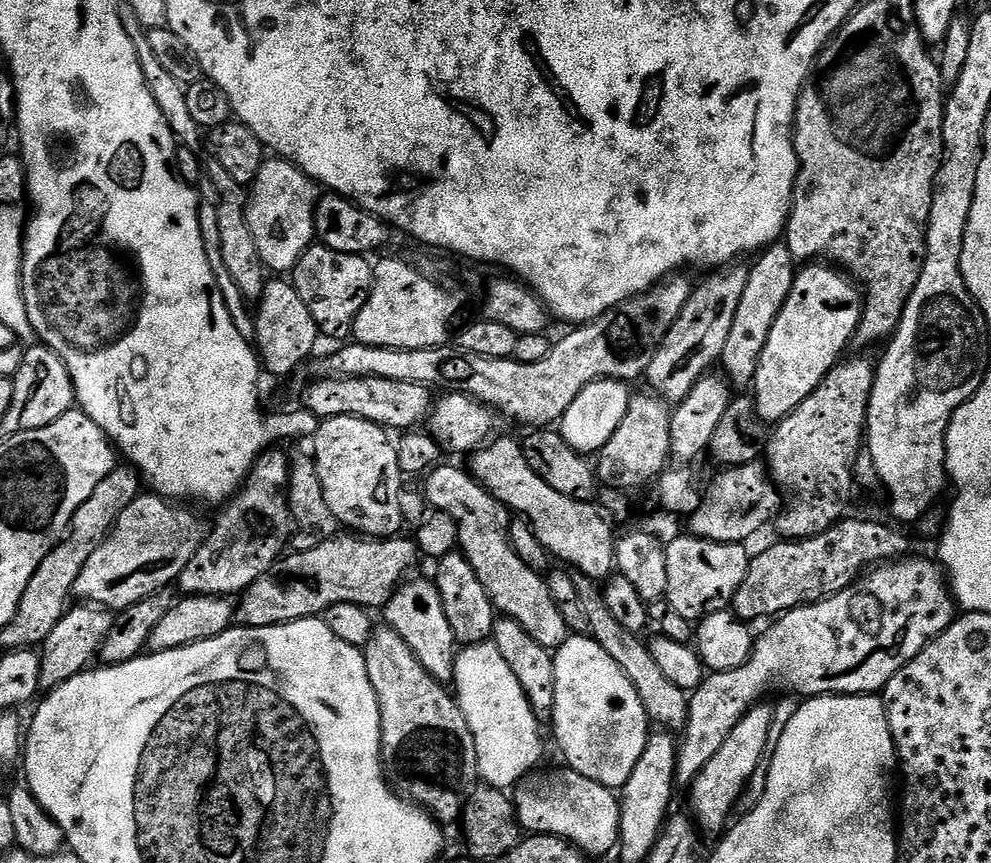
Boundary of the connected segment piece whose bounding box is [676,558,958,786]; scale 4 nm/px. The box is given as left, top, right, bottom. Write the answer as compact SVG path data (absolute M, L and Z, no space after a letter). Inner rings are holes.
M901 558L891 562L885 562L879 566L873 567L871 571L860 577L859 580L853 582L846 590L842 590L838 594L828 596L824 600L820 600L817 604L804 604L801 608L795 608L789 612L785 612L783 616L773 619L767 625L768 629L764 633L755 637L752 653L750 658L742 666L738 666L738 670L726 670L725 672L711 673L704 681L697 686L695 692L691 693L688 701L688 724L682 730L682 737L678 744L676 753L676 783L680 786L691 785L692 779L702 770L702 766L706 766L706 762L710 762L710 758L714 758L714 754L718 754L718 750L722 750L722 746L726 742L726 738L730 738L730 730L734 730L734 726L738 726L738 722L742 719L754 705L761 703L765 699L767 692L772 692L775 688L785 688L783 691L788 694L795 694L800 698L815 698L817 696L871 696L873 694L883 693L886 682L890 682L890 678L894 678L894 674L898 674L898 670L902 670L902 666L909 664L934 638L938 638L945 630L952 625L952 621L958 615L958 605L952 595L950 581L941 565L935 559L932 560L912 560L913 558Z

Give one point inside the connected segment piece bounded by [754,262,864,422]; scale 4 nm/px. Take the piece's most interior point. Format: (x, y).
(820, 318)

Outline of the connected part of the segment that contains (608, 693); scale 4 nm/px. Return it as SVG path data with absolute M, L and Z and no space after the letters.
M587 634L569 635L565 644L554 652L554 706L552 707L551 727L556 727L556 740L560 743L563 762L569 769L606 788L619 790L634 774L634 766L638 766L638 758L642 758L642 750L646 750L646 742L650 735L650 721L642 706L642 698L638 698L638 690L626 678L622 666L598 646L598 642Z

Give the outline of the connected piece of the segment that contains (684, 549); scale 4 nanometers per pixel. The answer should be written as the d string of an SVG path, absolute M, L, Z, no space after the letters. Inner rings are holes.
M683 534L677 540L667 541L666 554L666 604L684 620L699 622L704 617L723 612L731 605L742 578L746 578L750 552L744 544L723 544L713 540L699 540Z

